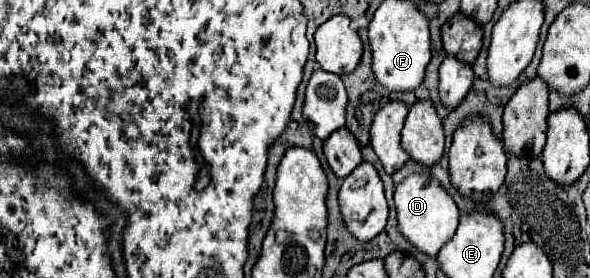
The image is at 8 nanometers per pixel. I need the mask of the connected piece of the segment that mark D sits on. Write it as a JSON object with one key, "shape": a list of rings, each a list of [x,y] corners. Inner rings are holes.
{"shape":[[[413,173],[405,177],[395,189],[395,205],[397,205],[399,231],[407,237],[409,243],[413,243],[423,253],[433,257],[453,237],[455,227],[459,225],[459,209],[455,201],[447,195],[441,183],[429,173]]]}

